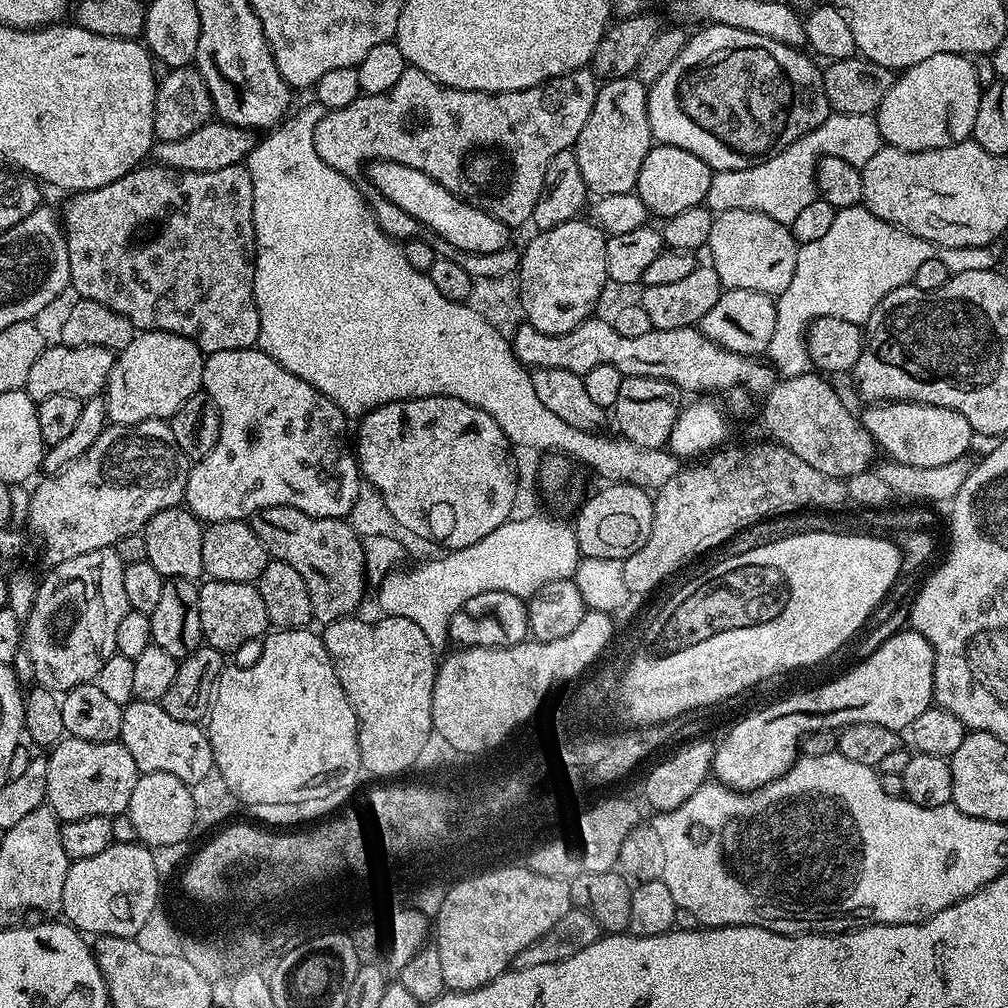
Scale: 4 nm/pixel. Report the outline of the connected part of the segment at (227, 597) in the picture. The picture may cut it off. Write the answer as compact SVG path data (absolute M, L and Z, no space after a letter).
M205 579L200 589L200 635L203 643L219 652L231 654L251 640L259 641L269 631L266 606L262 594L255 583L226 582L225 580Z

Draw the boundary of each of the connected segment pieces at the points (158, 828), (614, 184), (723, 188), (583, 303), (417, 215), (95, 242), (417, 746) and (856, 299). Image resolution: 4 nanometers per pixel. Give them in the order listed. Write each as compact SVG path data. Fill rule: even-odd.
M145 772L137 775L134 794L130 794L127 813L134 830L138 830L139 843L153 849L172 848L180 844L197 827L192 789L174 774Z
M635 75L601 83L596 90L594 110L578 134L574 151L582 182L593 197L626 194L635 189L638 170L646 162L646 154L654 147L648 117L648 88Z
M830 114L822 126L811 128L804 136L790 142L786 150L774 154L758 166L750 166L746 170L713 171L704 204L713 214L726 210L754 210L774 218L774 222L791 226L808 201L817 199L816 166L822 157L842 158L861 169L882 147L885 147L885 142L875 115Z
M577 218L562 222L562 226L554 226L540 231L538 238L522 248L518 279L520 282L520 298L523 308L523 319L533 324L542 334L566 334L593 315L602 288L608 282L606 270L606 233L596 227L588 218ZM563 288L568 288L568 300L556 300L556 295Z
M375 159L365 167L374 189L379 195L394 202L419 223L450 242L456 249L464 252L494 253L505 251L511 245L511 227L502 223L487 211L473 206L453 195L438 181L430 178L424 171L415 170L401 163Z
M149 163L149 168L137 166L122 178L89 192L78 192L62 208L64 237L70 254L71 287L76 296L85 300L102 302L118 314L130 318L137 330L145 332L169 332L187 340L193 340L205 354L222 350L242 350L256 344L260 333L258 306L254 302L254 270L256 269L256 235L254 234L254 182L244 164L226 166L222 170L205 172L183 172L177 168L166 168L162 164Z
M381 615L380 620L356 619L323 625L322 639L360 725L361 769L367 775L369 772L372 776L396 776L415 766L428 739L434 736L432 695L437 649L410 618Z
M862 204L839 209L830 226L830 234L818 238L818 242L806 242L797 247L798 262L794 266L794 278L790 278L790 286L775 297L776 321L774 322L774 338L770 338L770 346L766 353L770 358L771 367L781 377L803 376L809 371L810 361L806 347L808 327L820 316L842 318L846 322L863 325L870 318L874 306L886 298L896 288L903 288L912 283L914 274L926 258L938 258L948 267L949 273L965 272L966 270L993 270L1000 260L999 247L986 248L943 247L931 244L929 240L918 238L908 231L878 218Z

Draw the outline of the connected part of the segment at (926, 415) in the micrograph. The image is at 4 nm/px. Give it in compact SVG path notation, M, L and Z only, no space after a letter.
M909 400L872 402L867 407L862 412L864 429L887 459L906 466L946 466L946 462L954 462L954 458L969 455L972 427L954 410Z

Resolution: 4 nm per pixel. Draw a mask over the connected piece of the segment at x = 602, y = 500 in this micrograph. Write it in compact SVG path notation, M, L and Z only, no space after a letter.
M613 484L604 486L601 492L596 492L580 508L580 513L574 519L576 541L580 547L581 557L610 558L611 560L624 561L627 556L642 550L646 538L650 538L650 530L654 522L654 503L651 495L647 496L645 489L639 484Z

